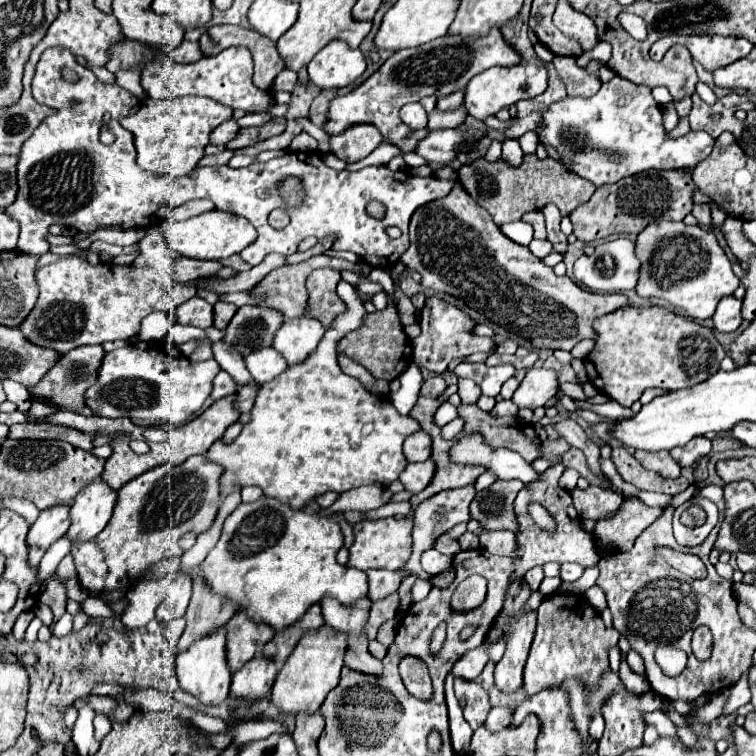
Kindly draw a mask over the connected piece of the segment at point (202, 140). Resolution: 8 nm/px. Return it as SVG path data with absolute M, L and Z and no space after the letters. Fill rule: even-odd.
M174 97L164 101L146 99L134 115L122 117L120 125L134 135L138 165L142 169L158 175L182 177L188 175L204 157L204 149L210 143L212 129L232 119L232 113L232 109L210 101L208 97Z

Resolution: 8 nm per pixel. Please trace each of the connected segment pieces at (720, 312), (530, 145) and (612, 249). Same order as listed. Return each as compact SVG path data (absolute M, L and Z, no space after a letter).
M728 295L728 297L722 297L722 301L718 303L718 309L714 313L714 327L722 333L730 333L730 331L736 331L742 323L742 301Z
M532 131L524 133L524 135L520 137L520 147L522 147L524 153L534 153L536 147L538 147L538 135L532 133Z
M620 237L610 243L596 245L592 255L582 255L574 263L574 277L590 287L592 291L604 291L604 293L620 293L636 287L638 271L640 271L640 259L634 251L634 241L630 237Z

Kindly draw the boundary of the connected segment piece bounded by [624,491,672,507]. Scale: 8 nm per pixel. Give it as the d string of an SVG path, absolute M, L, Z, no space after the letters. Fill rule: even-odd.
M640 491L640 493L624 493L624 501L626 499L640 499L642 503L646 503L650 507L666 507L666 503L672 497L661 493L644 493L644 491Z

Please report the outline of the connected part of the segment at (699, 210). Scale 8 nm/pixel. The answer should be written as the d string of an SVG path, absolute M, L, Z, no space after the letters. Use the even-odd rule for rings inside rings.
M694 205L694 209L692 209L692 215L696 217L698 225L702 225L702 227L708 227L708 229L714 229L710 207L708 207L708 205Z

